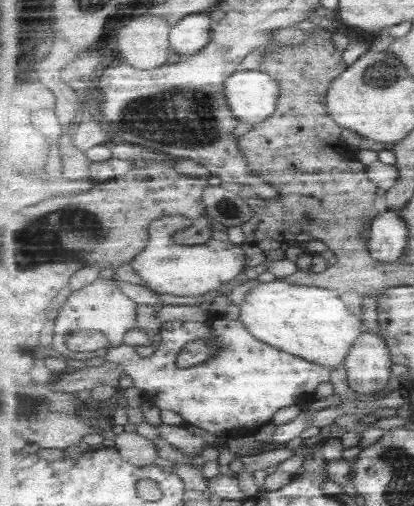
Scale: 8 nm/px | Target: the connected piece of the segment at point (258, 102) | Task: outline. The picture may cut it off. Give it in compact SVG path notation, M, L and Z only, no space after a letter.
M240 69L227 80L227 97L238 121L258 126L278 110L281 87L267 72Z

